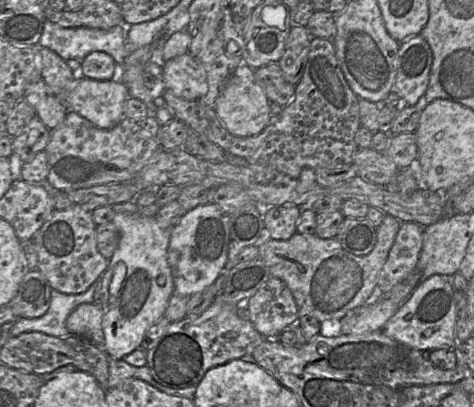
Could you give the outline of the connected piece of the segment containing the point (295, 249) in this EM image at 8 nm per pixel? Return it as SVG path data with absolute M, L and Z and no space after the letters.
M385 215L382 223L376 229L376 244L375 244L373 250L368 255L365 255L365 256L355 256L353 254L350 254L349 252L346 252L341 247L340 243L338 242L338 240L336 238L321 239L321 238L317 237L316 235L302 235L302 234L298 234L298 233L295 233L288 240L279 241L279 240L273 240L270 238L268 241L266 241L264 243L258 243L256 245L258 246L258 249L259 249L259 259L261 259L263 261L263 263L265 264L265 266L268 268L270 275L272 277L280 279L282 282L285 283L285 285L290 290L290 292L294 298L295 304L297 306L298 317L311 316L311 317L315 318L319 322L320 330L321 330L321 324L323 322L325 322L325 321L340 321L351 310L356 309L361 306L364 306L370 301L378 301L382 297L383 294L381 294L377 291L377 279L378 279L378 276L379 276L381 269L383 268L383 265L384 265L386 259L388 257L389 251L394 243L394 240L395 240L395 237L398 233L400 225L401 225L401 222L398 219L396 219L390 215Z

